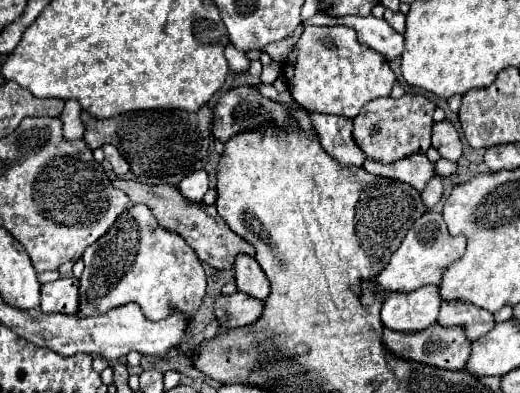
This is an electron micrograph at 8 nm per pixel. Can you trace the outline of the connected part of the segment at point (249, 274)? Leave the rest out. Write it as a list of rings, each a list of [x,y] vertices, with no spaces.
[[[239,254],[235,260],[235,286],[239,292],[265,300],[269,296],[269,280],[261,266],[247,254]]]

